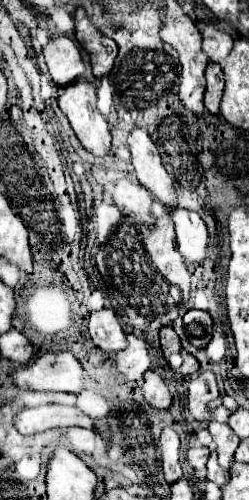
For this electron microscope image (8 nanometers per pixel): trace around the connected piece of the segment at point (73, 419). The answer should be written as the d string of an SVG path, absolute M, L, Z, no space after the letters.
M46 404L46 406L38 406L38 408L26 408L16 416L16 428L22 434L34 434L34 432L42 432L48 428L60 428L60 426L94 428L92 420L74 406Z

